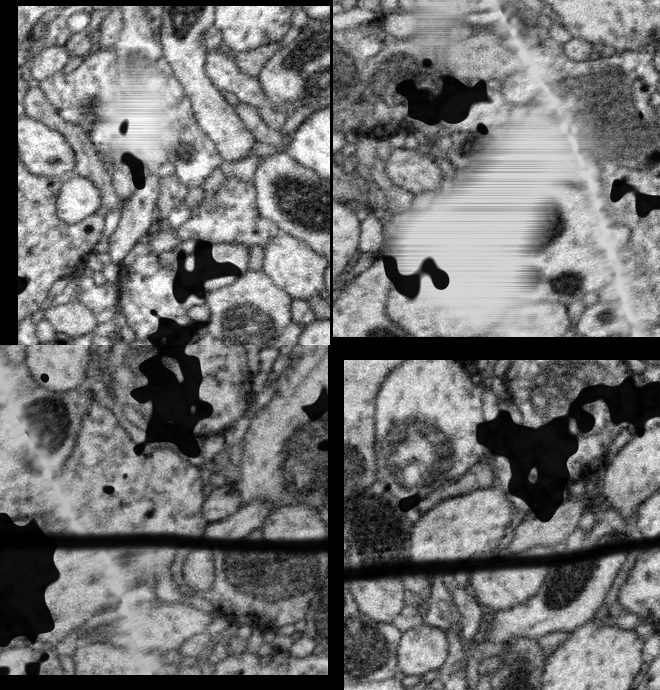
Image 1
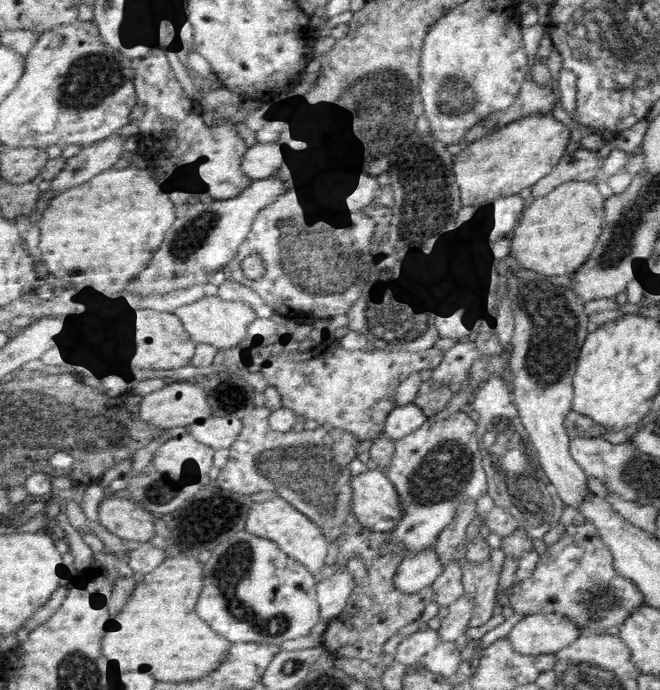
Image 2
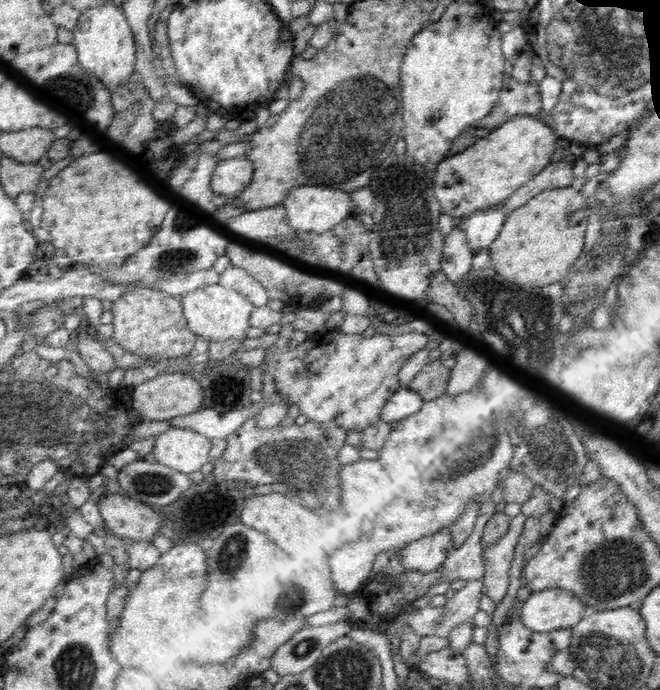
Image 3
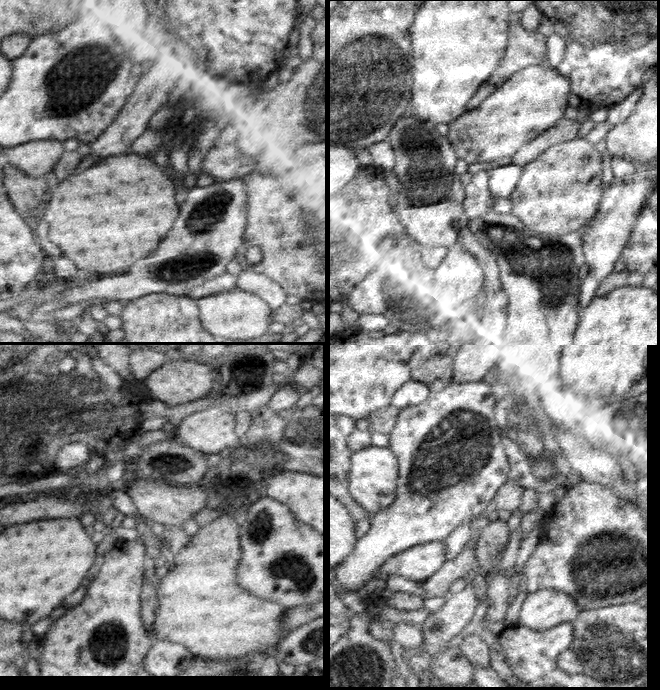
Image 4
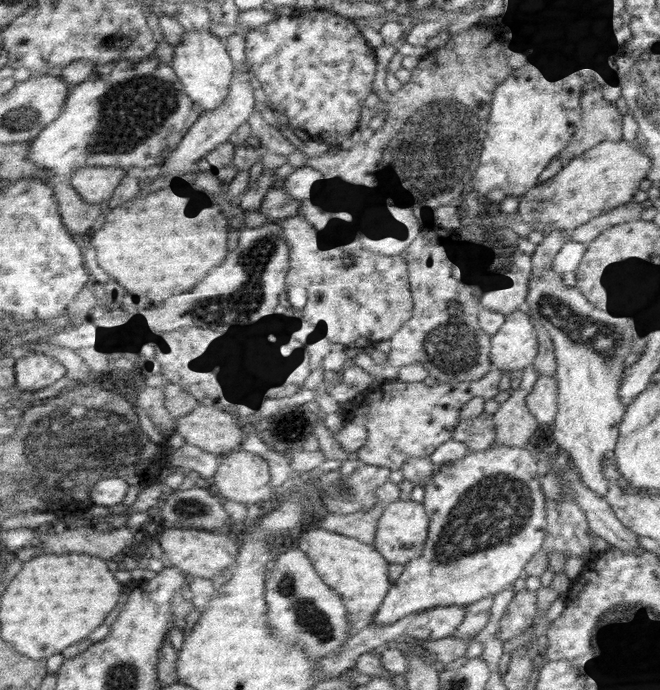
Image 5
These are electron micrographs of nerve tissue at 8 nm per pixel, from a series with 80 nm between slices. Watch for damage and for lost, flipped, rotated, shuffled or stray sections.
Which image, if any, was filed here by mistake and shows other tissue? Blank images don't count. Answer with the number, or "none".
none

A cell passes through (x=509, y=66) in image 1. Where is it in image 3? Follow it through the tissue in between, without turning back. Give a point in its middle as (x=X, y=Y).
(x=169, y=397)

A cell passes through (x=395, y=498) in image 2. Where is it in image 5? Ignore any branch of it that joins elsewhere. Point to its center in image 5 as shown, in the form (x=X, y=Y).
(x=402, y=534)

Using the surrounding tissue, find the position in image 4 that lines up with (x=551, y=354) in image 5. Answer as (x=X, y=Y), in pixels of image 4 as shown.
(x=497, y=280)

